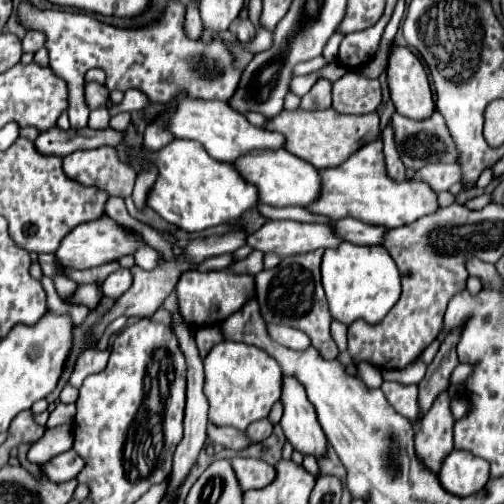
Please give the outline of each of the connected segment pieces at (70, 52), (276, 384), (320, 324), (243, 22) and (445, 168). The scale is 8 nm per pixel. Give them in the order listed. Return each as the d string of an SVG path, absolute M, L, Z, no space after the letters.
M23 1L17 9L17 19L27 31L41 31L45 33L45 49L49 51L49 69L65 79L67 89L69 89L69 121L73 129L87 127L87 117L89 117L89 107L85 103L85 91L83 91L83 77L91 67L103 67L107 73L107 89L121 89L127 91L131 87L141 89L153 103L167 103L175 93L181 89L187 91L189 97L193 99L217 99L217 101L229 101L233 95L241 71L233 69L231 65L231 55L227 47L221 43L221 39L215 39L213 43L199 43L187 39L183 31L183 19L185 19L185 9L181 3L171 1L165 15L161 21L147 25L143 29L117 29L111 25L105 25L97 21L95 17L87 13L77 13L62 9L39 9L31 1Z
M223 341L205 357L205 395L209 399L209 421L245 431L249 423L265 419L281 395L283 371L263 349L247 343Z
M323 249L299 253L281 259L281 263L275 269L261 271L255 275L255 297L261 305L261 315L267 323L295 327L305 331L309 337L331 337L329 335L331 315L321 287L321 273L319 273L321 257L323 257Z
M235 19L229 25L229 31L241 42L249 42L255 37L255 27L253 27L253 23L249 19Z
M435 163L427 165L419 171L419 177L431 185L433 191L441 193L451 189L451 185L461 181L461 167L459 165L445 165L445 163Z

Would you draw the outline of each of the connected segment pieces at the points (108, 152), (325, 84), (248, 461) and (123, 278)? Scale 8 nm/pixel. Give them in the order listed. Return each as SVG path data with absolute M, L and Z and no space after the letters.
M107 145L69 153L63 159L63 169L71 179L83 185L97 185L109 195L129 197L133 191L135 171Z
M319 79L311 91L301 99L301 109L313 111L313 109L327 109L331 107L331 83L327 79Z
M233 457L231 465L237 473L237 479L241 483L241 489L261 489L269 485L275 479L275 469L273 465L267 465L261 459L251 459L251 457Z
M119 269L119 271L111 273L111 275L103 281L101 291L103 291L105 297L117 299L117 297L121 297L129 287L131 287L131 273L129 273L129 269Z

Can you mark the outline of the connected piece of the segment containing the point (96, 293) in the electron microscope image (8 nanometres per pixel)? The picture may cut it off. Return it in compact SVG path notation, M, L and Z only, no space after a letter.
M87 283L87 285L81 285L81 287L75 291L75 295L71 297L71 303L81 303L81 305L93 309L93 307L99 303L99 299L101 299L99 287L93 285L93 283Z

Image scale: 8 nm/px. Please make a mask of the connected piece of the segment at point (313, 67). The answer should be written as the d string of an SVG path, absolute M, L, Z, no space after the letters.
M319 55L317 59L311 59L311 61L305 61L305 63L301 63L295 71L295 75L309 75L309 73L315 73L315 71L321 71L321 69L325 69L329 63L327 63L327 59L323 57L323 55Z

